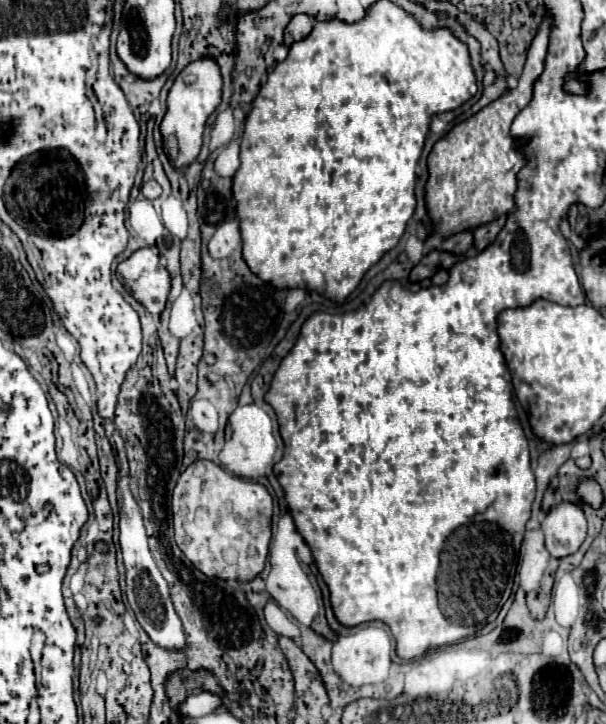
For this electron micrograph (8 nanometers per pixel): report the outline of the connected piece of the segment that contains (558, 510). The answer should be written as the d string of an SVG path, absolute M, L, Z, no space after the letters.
M559 502L549 510L543 524L545 546L555 558L563 558L579 550L587 536L587 518L583 508L573 502Z

